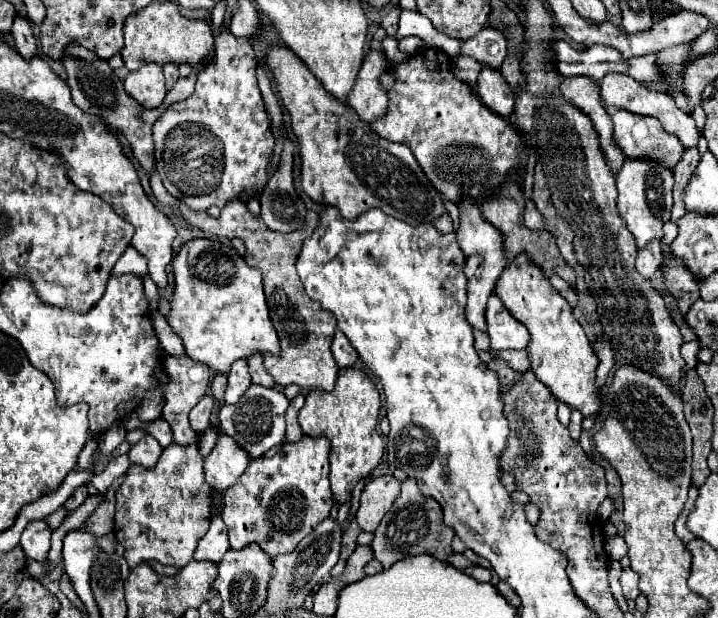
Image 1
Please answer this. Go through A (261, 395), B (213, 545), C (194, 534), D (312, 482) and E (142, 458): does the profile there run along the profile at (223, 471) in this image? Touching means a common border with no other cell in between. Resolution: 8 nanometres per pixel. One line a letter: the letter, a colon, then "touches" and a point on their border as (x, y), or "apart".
A: touches (236, 443)
B: apart
C: touches (204, 476)
D: touches (239, 477)
E: apart

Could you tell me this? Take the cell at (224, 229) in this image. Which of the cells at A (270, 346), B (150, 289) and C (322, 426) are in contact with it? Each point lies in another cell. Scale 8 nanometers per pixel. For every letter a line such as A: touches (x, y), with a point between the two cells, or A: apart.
A: touches (267, 308)
B: apart
C: touches (324, 390)

